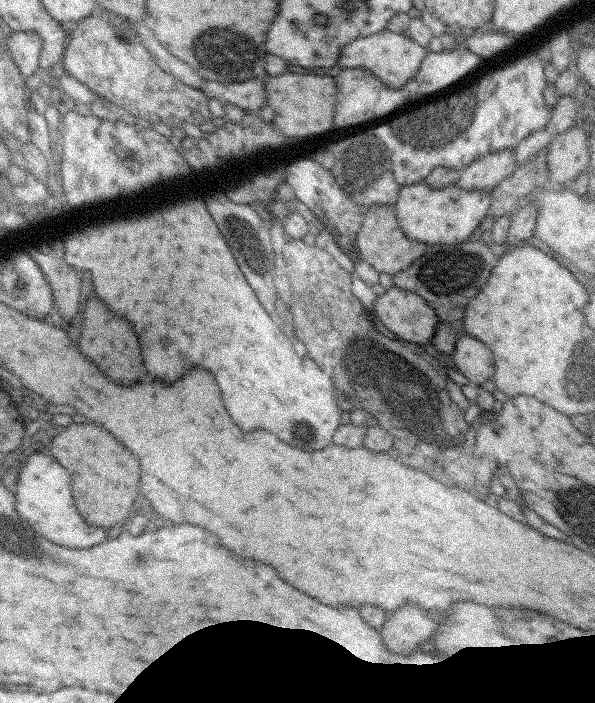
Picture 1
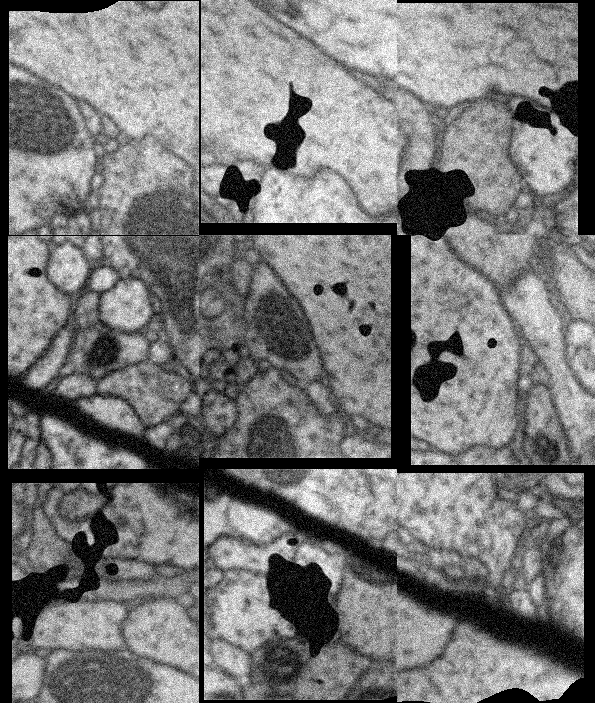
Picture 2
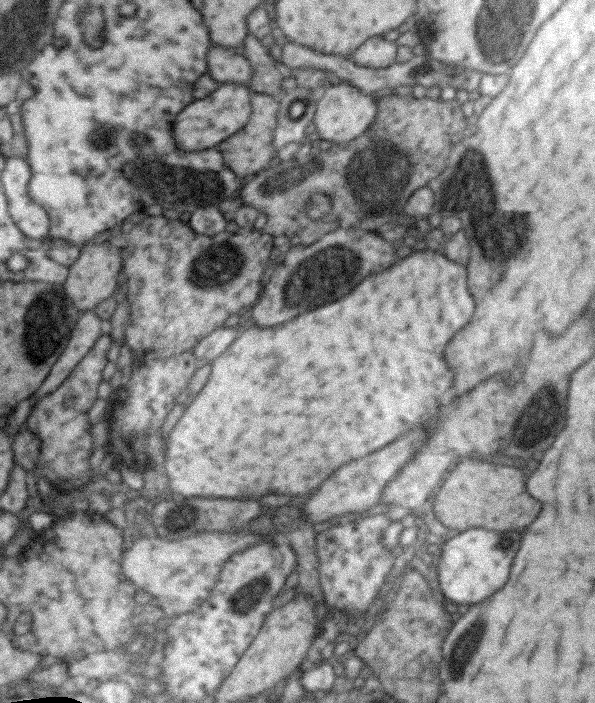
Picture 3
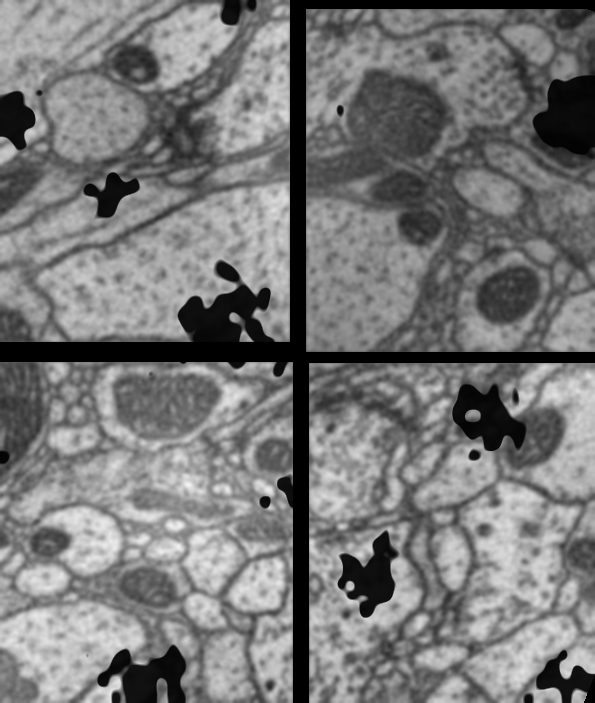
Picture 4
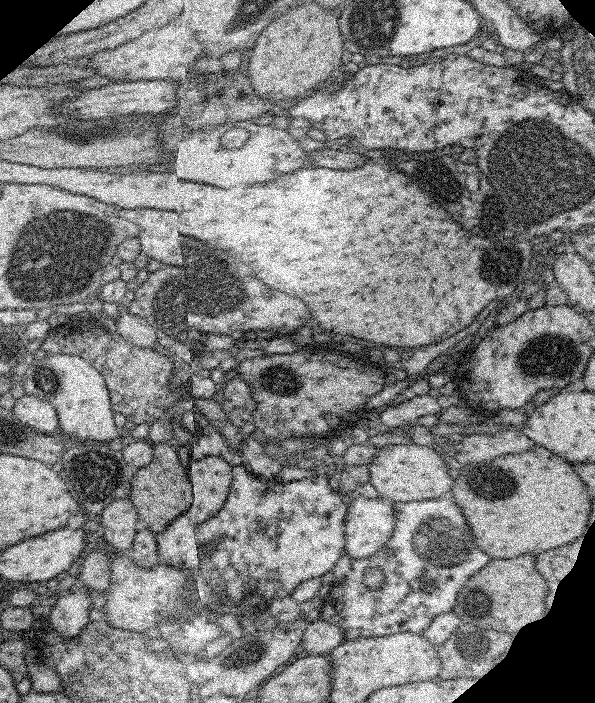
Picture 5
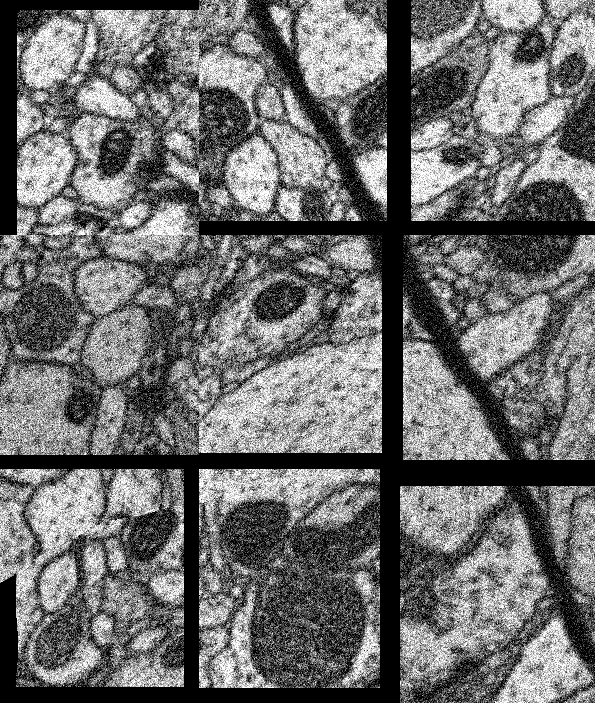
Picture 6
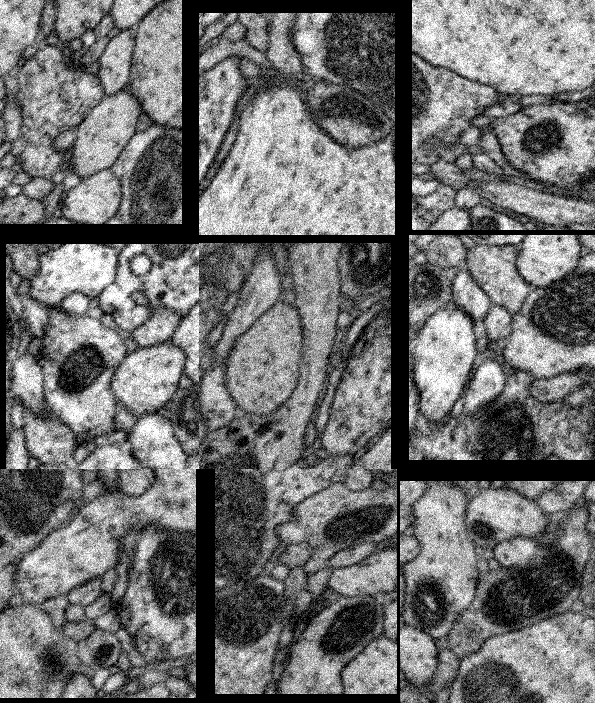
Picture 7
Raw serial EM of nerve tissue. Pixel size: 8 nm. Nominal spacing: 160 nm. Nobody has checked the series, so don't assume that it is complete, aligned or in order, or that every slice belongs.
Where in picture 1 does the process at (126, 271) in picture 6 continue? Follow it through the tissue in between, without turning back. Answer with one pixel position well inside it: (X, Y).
(395, 59)

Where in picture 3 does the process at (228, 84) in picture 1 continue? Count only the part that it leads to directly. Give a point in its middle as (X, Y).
(87, 329)

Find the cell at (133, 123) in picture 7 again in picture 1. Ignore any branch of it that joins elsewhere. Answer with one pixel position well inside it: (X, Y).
(304, 105)

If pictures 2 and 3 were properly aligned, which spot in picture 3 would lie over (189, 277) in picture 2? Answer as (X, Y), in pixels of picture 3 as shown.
(344, 175)

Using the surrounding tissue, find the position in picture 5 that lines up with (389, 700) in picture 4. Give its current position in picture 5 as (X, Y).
(244, 665)

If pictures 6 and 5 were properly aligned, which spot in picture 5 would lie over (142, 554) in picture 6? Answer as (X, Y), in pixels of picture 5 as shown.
(586, 342)

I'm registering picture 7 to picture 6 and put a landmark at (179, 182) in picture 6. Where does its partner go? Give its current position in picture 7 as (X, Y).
(37, 331)

